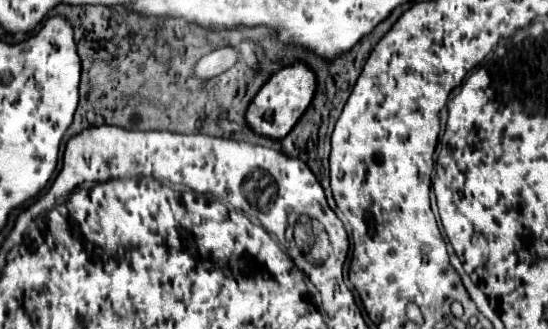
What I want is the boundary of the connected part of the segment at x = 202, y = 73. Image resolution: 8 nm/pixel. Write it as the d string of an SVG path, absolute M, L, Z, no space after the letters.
M224 47L218 51L212 51L208 55L204 55L192 69L192 75L196 79L212 79L220 73L224 73L226 69L230 69L238 59L238 51L232 47Z

